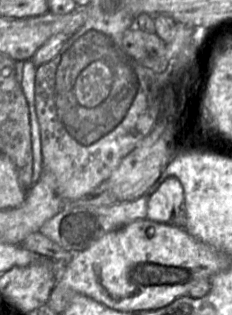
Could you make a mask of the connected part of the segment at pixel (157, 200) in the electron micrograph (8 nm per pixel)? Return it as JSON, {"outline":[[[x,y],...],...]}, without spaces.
{"outline":[[[169,177],[148,197],[146,218],[172,224],[183,208],[183,186],[176,177]]]}

